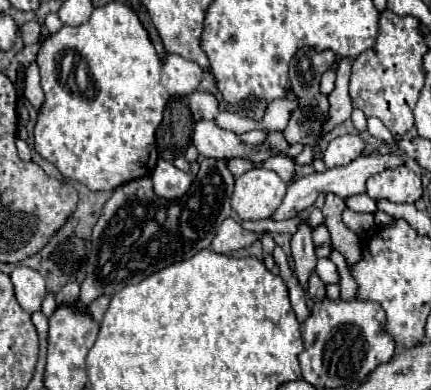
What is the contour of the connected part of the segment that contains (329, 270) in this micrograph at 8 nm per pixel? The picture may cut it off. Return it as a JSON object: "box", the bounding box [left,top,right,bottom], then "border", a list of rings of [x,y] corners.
{"box":[315,259,341,285],"border":[[[319,259],[319,261],[317,261],[317,267],[315,267],[315,273],[321,277],[321,281],[323,281],[325,285],[329,285],[329,283],[339,283],[339,281],[341,281],[336,265],[333,265],[329,259]]]}

